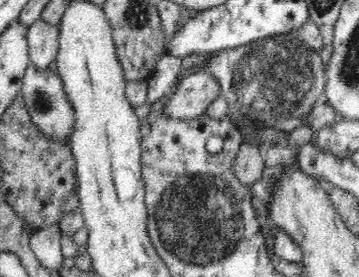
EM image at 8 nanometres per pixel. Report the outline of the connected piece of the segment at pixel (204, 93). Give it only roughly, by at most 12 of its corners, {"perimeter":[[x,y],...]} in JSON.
{"perimeter":[[214,74],[181,76],[164,110],[175,119],[203,115],[222,94]]}

